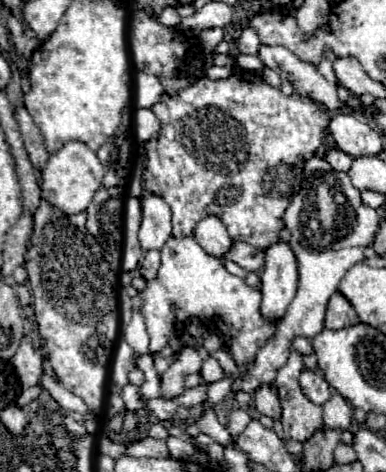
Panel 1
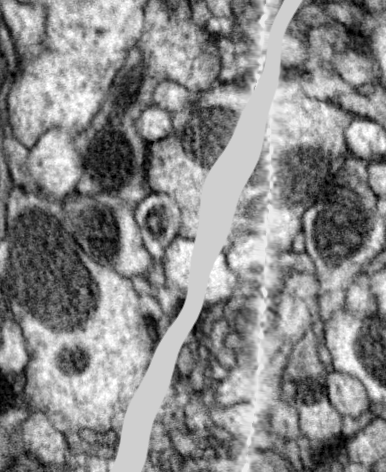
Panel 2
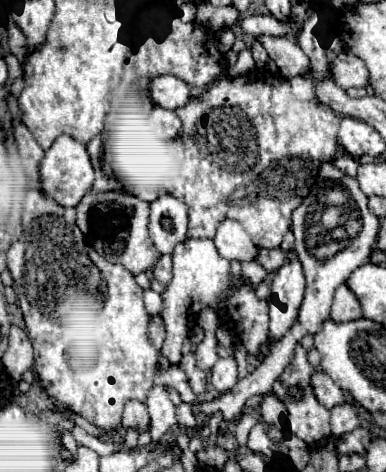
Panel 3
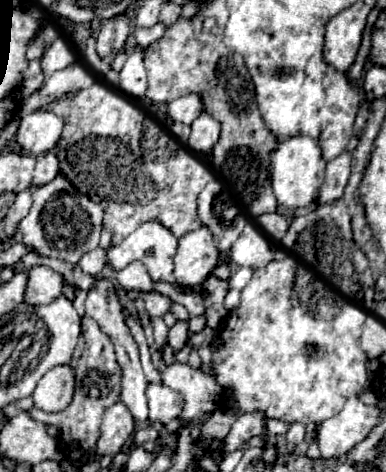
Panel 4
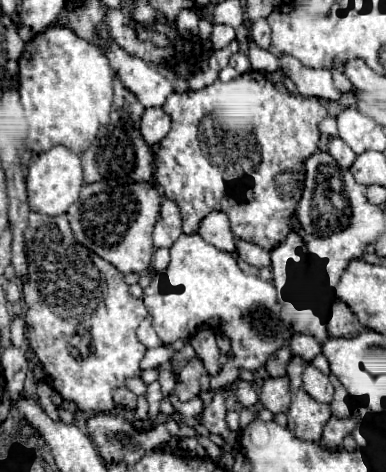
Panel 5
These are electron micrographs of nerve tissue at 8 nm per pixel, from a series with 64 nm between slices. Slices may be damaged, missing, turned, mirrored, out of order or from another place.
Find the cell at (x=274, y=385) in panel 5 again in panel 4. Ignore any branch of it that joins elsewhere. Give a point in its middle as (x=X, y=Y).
(x=116, y=426)

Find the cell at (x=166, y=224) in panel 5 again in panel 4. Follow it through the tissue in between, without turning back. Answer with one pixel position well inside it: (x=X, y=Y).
(x=223, y=204)

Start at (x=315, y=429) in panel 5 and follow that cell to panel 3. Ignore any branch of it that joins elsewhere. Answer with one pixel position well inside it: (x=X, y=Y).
(x=308, y=420)

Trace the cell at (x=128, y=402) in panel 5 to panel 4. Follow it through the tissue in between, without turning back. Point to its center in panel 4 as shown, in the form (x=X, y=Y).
(x=246, y=425)

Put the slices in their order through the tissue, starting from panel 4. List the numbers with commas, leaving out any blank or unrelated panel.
4, 2, 3, 1, 5

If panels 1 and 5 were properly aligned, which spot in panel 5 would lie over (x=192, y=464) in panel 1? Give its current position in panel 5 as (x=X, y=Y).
(x=203, y=464)

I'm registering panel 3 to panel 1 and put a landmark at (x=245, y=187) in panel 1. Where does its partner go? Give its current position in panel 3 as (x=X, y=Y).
(x=257, y=187)

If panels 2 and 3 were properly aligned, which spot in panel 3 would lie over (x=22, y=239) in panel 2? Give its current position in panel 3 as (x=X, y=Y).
(x=37, y=240)

